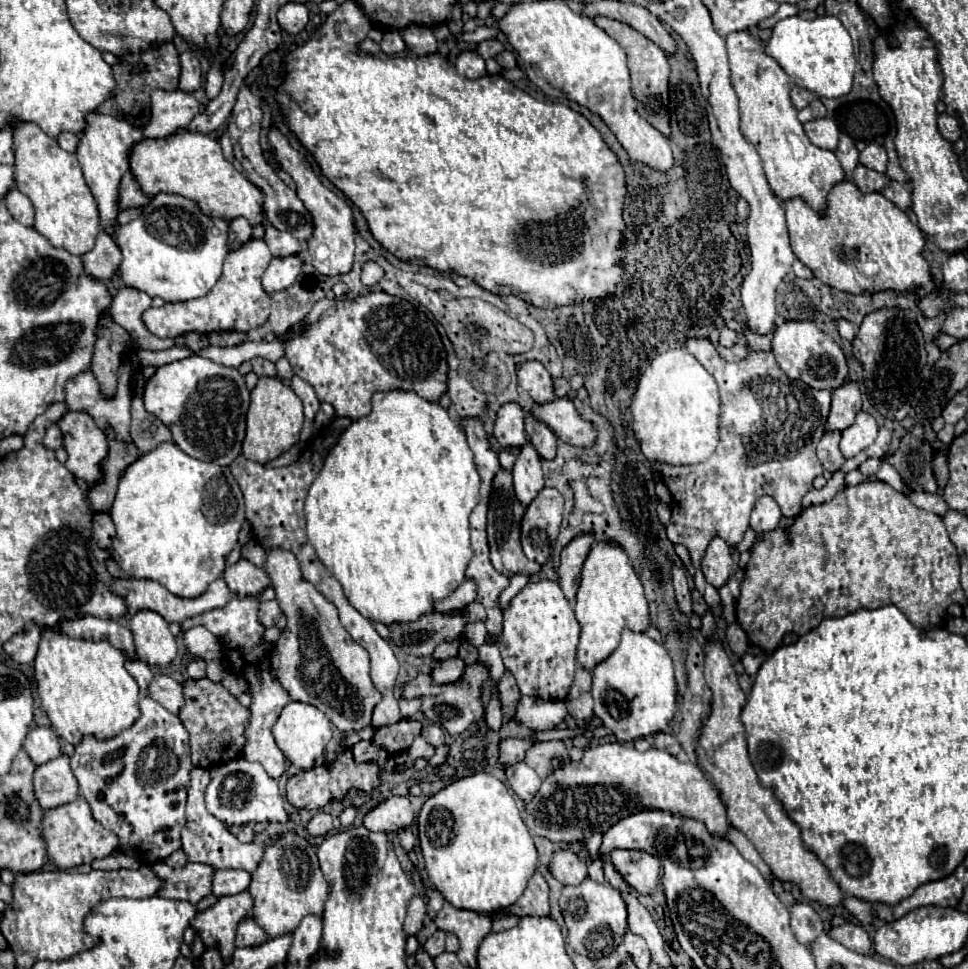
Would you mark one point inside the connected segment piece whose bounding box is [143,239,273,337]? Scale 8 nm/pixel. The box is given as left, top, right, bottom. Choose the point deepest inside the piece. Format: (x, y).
(238, 302)

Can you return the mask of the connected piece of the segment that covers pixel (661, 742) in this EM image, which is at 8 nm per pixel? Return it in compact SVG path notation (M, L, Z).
M655 733L655 735L653 735L653 741L655 741L655 747L657 747L657 749L669 751L671 755L677 755L677 753L681 751L679 741L677 741L673 735L669 735L669 733Z

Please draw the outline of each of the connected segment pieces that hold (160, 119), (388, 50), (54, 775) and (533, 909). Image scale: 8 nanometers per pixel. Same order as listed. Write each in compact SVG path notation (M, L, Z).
M155 89L151 97L151 117L143 127L145 137L167 137L177 129L189 125L189 121L197 115L199 103L191 93L181 89L165 91Z
M389 31L389 33L383 35L381 49L383 49L385 55L397 55L397 53L405 51L405 41L397 31Z
M65 755L39 765L33 775L33 785L43 811L55 809L57 805L67 805L79 797L79 785Z
M535 871L535 875L531 877L525 893L519 897L519 901L509 907L509 911L517 913L519 917L525 915L549 915L549 885L545 881L545 877L541 875L541 871Z

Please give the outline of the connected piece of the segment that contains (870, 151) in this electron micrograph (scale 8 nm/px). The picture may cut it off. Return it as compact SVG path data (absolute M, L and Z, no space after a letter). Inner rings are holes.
M869 143L861 153L859 153L859 163L869 167L869 169L875 169L879 173L885 173L885 167L887 167L887 153L881 145L875 145L875 143Z

